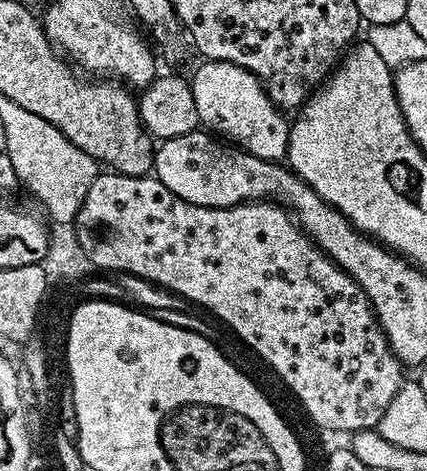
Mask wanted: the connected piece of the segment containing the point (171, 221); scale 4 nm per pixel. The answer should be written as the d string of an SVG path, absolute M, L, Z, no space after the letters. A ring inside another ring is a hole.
M99 173L89 191L85 194L84 203L75 217L75 231L79 238L80 249L86 255L86 262L95 267L104 267L107 271L124 271L127 275L136 275L139 279L148 279L151 283L160 283L163 289L174 293L180 300L188 299L207 311L212 311L227 327L232 327L277 374L283 378L283 383L299 398L301 406L307 410L307 415L319 427L327 431L370 431L378 428L381 417L385 417L385 409L389 409L389 401L397 397L399 388L405 382L404 364L391 352L385 333L379 327L375 318L375 310L365 297L361 285L353 281L339 268L321 248L311 241L303 228L295 222L290 210L280 207L270 201L248 201L235 207L202 207L193 205L181 197L177 197L160 180L145 175L121 175L118 173Z

